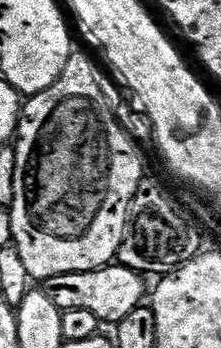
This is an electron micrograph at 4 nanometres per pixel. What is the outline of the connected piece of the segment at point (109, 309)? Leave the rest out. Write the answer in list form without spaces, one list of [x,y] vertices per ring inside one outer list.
[[[111,265],[109,267],[101,267],[95,271],[81,271],[80,273],[68,273],[67,275],[57,275],[51,279],[45,280],[44,290],[46,296],[52,300],[52,305],[56,305],[56,309],[61,311],[71,311],[72,309],[84,309],[88,313],[96,313],[96,317],[103,324],[110,323],[116,325],[120,321],[124,321],[124,317],[128,317],[128,313],[132,313],[132,309],[143,306],[145,297],[148,295],[148,287],[146,291],[147,280],[143,278],[139,272],[133,271],[130,267],[121,265]]]

